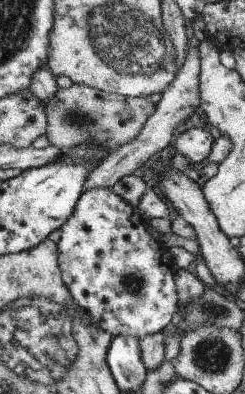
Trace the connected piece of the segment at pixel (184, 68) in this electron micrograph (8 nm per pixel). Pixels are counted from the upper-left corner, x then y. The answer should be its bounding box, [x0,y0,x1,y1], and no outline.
[83,35,200,190]

